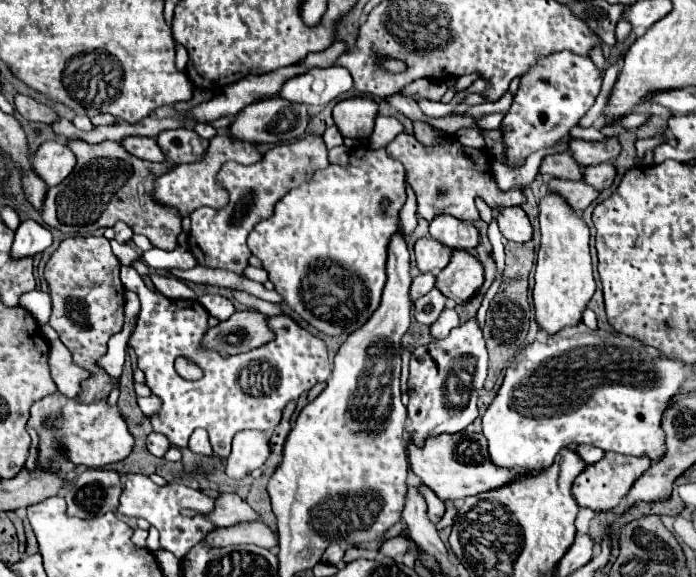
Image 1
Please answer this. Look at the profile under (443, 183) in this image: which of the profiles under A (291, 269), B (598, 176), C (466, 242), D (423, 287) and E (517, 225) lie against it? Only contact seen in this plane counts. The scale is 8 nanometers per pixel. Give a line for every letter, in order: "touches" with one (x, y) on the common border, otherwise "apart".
A: touches (398, 161)
B: apart
C: touches (451, 215)
D: apart
E: touches (510, 206)

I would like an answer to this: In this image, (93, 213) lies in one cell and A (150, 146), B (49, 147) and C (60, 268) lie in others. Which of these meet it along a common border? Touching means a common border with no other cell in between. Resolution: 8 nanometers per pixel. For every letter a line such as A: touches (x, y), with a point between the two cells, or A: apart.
A: touches (139, 157)
B: touches (72, 168)
C: touches (78, 235)

